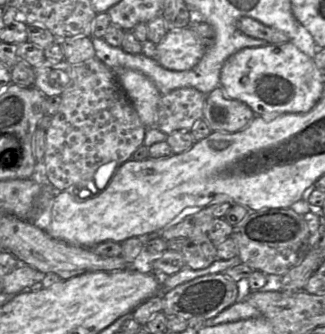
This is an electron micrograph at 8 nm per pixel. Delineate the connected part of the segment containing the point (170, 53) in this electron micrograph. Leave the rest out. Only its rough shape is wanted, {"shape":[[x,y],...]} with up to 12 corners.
{"shape":[[187,27],[167,32],[156,44],[155,60],[186,71],[205,51]]}

